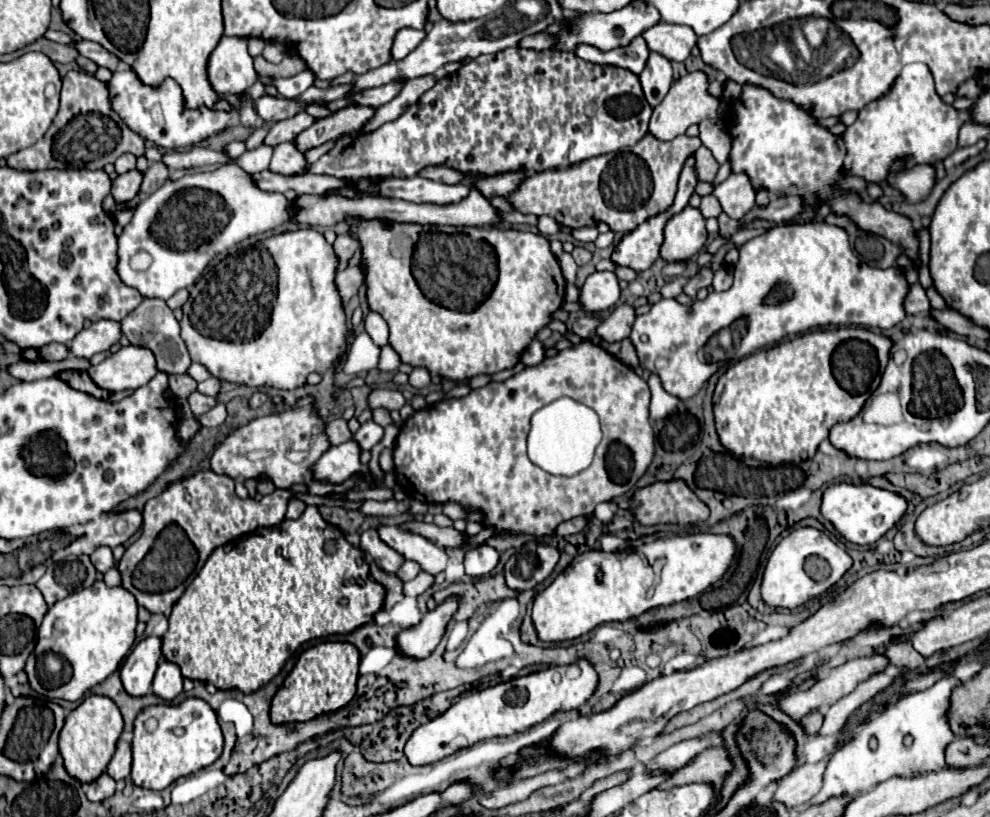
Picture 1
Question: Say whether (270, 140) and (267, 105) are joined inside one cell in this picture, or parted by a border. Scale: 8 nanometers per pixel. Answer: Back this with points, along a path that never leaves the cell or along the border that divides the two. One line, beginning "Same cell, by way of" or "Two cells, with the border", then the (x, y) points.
Two cells, with the border (272, 125), (274, 125), (275, 123), (280, 123), (282, 120), (292, 119), (294, 116), (299, 115), (300, 112), (306, 111)

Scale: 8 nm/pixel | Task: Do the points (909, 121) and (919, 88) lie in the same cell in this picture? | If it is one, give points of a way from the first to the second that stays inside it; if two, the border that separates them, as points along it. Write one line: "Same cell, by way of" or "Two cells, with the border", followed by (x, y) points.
Same cell, by way of (914, 104)

